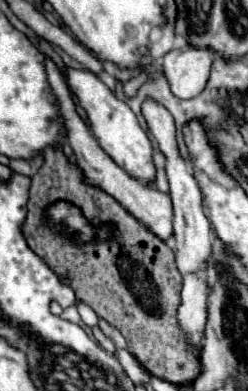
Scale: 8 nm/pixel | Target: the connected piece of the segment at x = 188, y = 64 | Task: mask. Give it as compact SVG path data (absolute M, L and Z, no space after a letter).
M185 45L181 49L173 49L165 55L163 69L169 79L173 95L181 99L191 99L205 89L211 63L215 59L215 51L209 47L193 47Z

